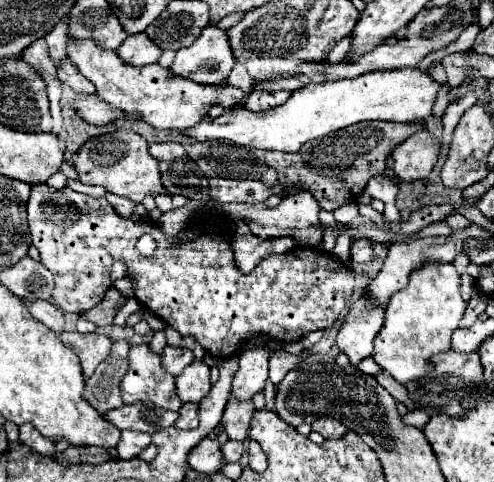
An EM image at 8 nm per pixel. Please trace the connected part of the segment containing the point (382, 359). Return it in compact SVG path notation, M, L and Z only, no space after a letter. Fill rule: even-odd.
M426 264L412 272L410 284L390 298L386 306L386 322L374 338L374 354L382 370L390 372L400 384L418 380L434 370L432 356L450 348L452 332L466 310L460 296L460 276L452 264Z

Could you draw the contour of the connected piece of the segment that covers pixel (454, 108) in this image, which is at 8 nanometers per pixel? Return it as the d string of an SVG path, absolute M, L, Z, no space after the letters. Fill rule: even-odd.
M468 92L466 96L458 98L456 102L452 102L452 104L446 108L446 112L444 112L444 116L442 116L442 126L444 126L444 130L442 130L442 144L450 144L450 140L452 140L452 130L454 130L456 124L460 122L462 114L464 114L470 106L474 106L476 102L478 102L476 94L474 94L474 92Z

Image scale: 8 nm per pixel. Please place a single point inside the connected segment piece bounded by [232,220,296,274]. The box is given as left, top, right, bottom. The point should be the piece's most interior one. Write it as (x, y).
(248, 249)

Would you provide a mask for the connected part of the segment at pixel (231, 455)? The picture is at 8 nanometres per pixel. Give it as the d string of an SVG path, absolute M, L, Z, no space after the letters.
M228 440L228 442L222 446L222 454L224 454L226 462L238 462L240 456L244 454L244 442Z

